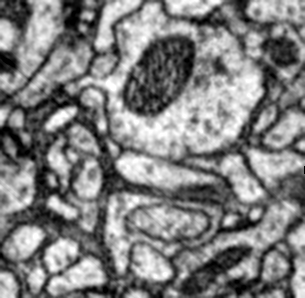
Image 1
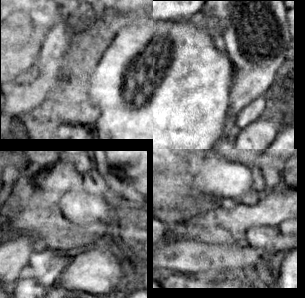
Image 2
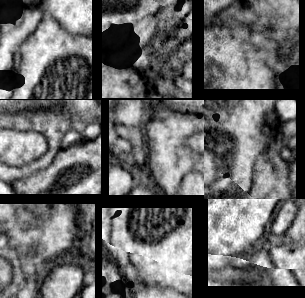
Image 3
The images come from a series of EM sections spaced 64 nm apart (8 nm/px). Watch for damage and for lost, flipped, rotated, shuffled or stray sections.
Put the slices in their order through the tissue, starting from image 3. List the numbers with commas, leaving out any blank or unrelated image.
3, 1, 2

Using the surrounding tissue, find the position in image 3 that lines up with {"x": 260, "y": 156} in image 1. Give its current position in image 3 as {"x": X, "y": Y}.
{"x": 282, "y": 255}

